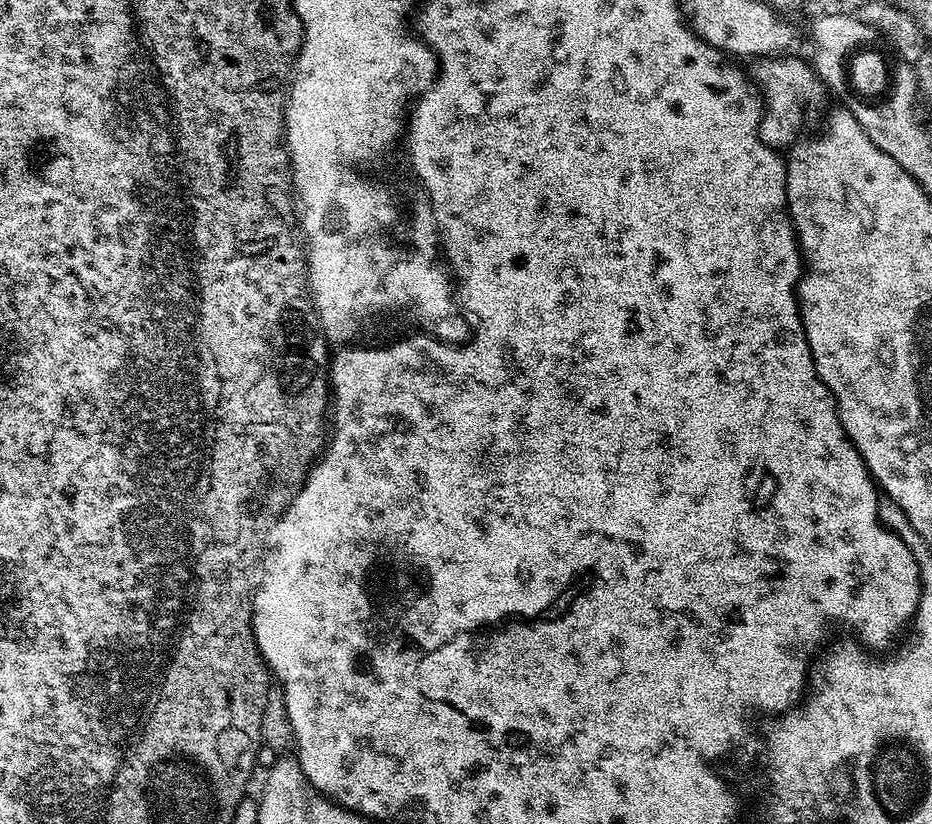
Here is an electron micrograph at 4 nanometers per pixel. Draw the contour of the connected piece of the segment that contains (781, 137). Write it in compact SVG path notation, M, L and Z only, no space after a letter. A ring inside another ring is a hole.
M780 54L775 58L764 58L759 61L754 72L754 80L764 102L764 117L760 119L760 137L771 148L777 150L787 149L796 143L800 132L800 119L804 112L800 107L812 102L818 103L826 96L826 89L816 75L815 69L807 59L792 56L793 54Z

